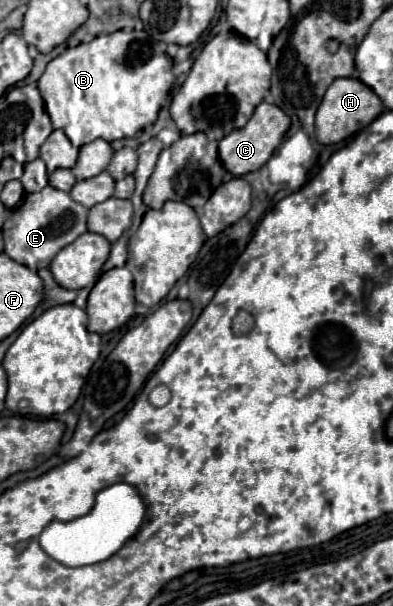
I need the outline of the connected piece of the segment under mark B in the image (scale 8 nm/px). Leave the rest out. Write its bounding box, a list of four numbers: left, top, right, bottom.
[38,16,174,147]

